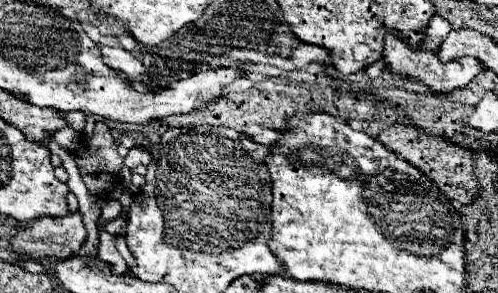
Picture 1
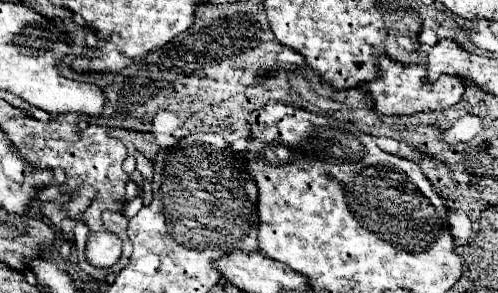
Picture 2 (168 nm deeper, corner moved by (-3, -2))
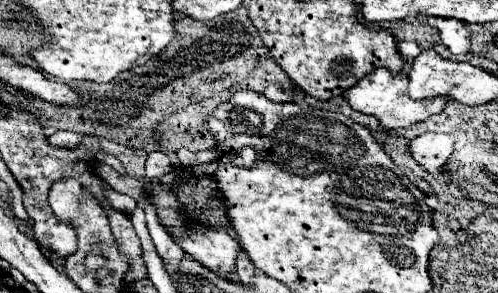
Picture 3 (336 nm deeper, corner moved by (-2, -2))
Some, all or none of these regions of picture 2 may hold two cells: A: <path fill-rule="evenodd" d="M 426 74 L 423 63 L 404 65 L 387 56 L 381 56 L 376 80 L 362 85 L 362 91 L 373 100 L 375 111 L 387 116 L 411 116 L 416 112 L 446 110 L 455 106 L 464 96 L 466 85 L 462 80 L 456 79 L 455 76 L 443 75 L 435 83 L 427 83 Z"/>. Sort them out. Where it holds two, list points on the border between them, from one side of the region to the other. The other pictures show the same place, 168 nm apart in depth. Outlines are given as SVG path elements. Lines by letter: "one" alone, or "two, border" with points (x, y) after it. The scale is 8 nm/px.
A: one

